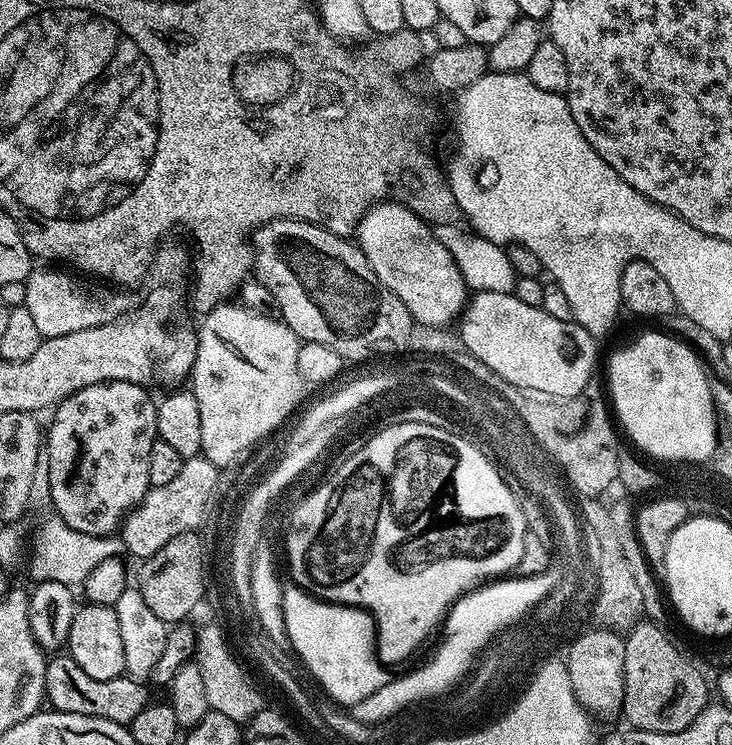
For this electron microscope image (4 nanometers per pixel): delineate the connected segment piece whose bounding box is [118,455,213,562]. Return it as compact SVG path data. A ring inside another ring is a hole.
M199 455L185 460L182 470L178 470L178 475L166 482L166 486L149 487L143 500L124 517L118 532L119 539L122 544L124 539L129 554L137 556L137 561L142 562L150 558L150 554L158 554L158 550L162 550L164 546L164 540L168 540L170 535L176 535L180 529L193 530L192 524L196 524L205 511L204 503L212 488L212 481L212 468L208 467L203 455Z

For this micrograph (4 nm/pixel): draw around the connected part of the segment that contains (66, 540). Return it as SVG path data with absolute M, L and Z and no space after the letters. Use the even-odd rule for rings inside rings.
M47 511L37 518L36 529L32 532L32 557L28 560L28 572L33 576L33 581L53 580L69 586L80 586L90 570L98 566L98 562L117 555L115 539L82 534L71 528L56 511Z

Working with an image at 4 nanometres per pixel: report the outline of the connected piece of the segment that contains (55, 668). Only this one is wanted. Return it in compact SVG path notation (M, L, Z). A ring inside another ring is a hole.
M56 654L48 660L46 666L44 695L47 703L55 711L106 718L110 722L128 726L134 718L138 718L138 714L142 714L142 710L150 703L147 690L140 684L143 683L139 679L127 674L101 682L99 678L90 678L90 674L85 674L82 666L78 666L78 662L74 662L72 656Z

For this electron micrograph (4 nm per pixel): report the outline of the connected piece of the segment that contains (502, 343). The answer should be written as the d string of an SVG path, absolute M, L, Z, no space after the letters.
M512 292L475 293L459 324L460 340L468 347L467 355L478 358L494 374L514 382L514 386L551 396L577 396L593 379L597 344L594 337L572 320L561 322L550 318L543 308L518 302Z

